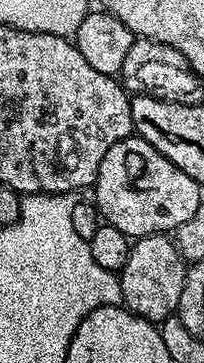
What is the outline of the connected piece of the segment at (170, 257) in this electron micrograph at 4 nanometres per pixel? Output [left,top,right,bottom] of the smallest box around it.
[120,234,188,324]

